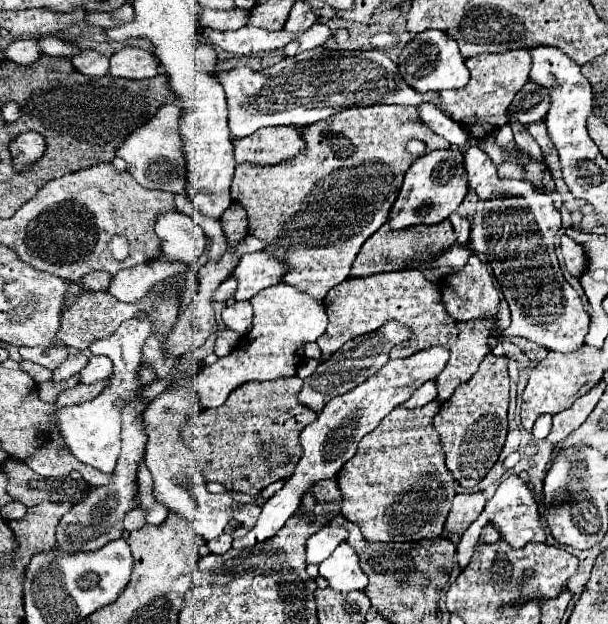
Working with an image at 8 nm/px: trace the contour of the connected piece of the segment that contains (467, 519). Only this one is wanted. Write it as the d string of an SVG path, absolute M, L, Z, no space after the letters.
M481 491L469 493L469 495L455 495L453 507L445 521L445 533L447 535L463 535L465 529L481 515L487 499Z

